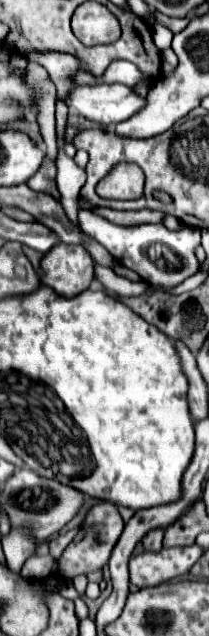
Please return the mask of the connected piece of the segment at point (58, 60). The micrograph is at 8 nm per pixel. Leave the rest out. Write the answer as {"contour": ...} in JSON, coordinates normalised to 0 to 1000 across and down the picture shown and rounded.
{"contour":[[[153,83],[134,93],[153,96],[182,96],[191,102],[211,102],[268,134],[268,143],[278,149],[316,153],[325,143],[344,140],[344,131],[335,131],[335,118],[344,115],[373,115],[383,105],[373,105],[373,96],[344,90],[344,86],[306,86],[306,83]]]}

